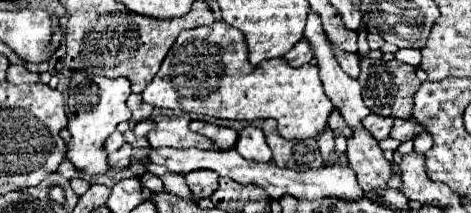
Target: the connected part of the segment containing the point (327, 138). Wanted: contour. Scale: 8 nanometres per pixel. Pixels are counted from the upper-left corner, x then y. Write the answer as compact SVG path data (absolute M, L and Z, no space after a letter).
M329 127L325 129L325 133L321 133L321 137L317 137L316 139L324 161L326 161L330 155L334 154L334 140L334 134Z

